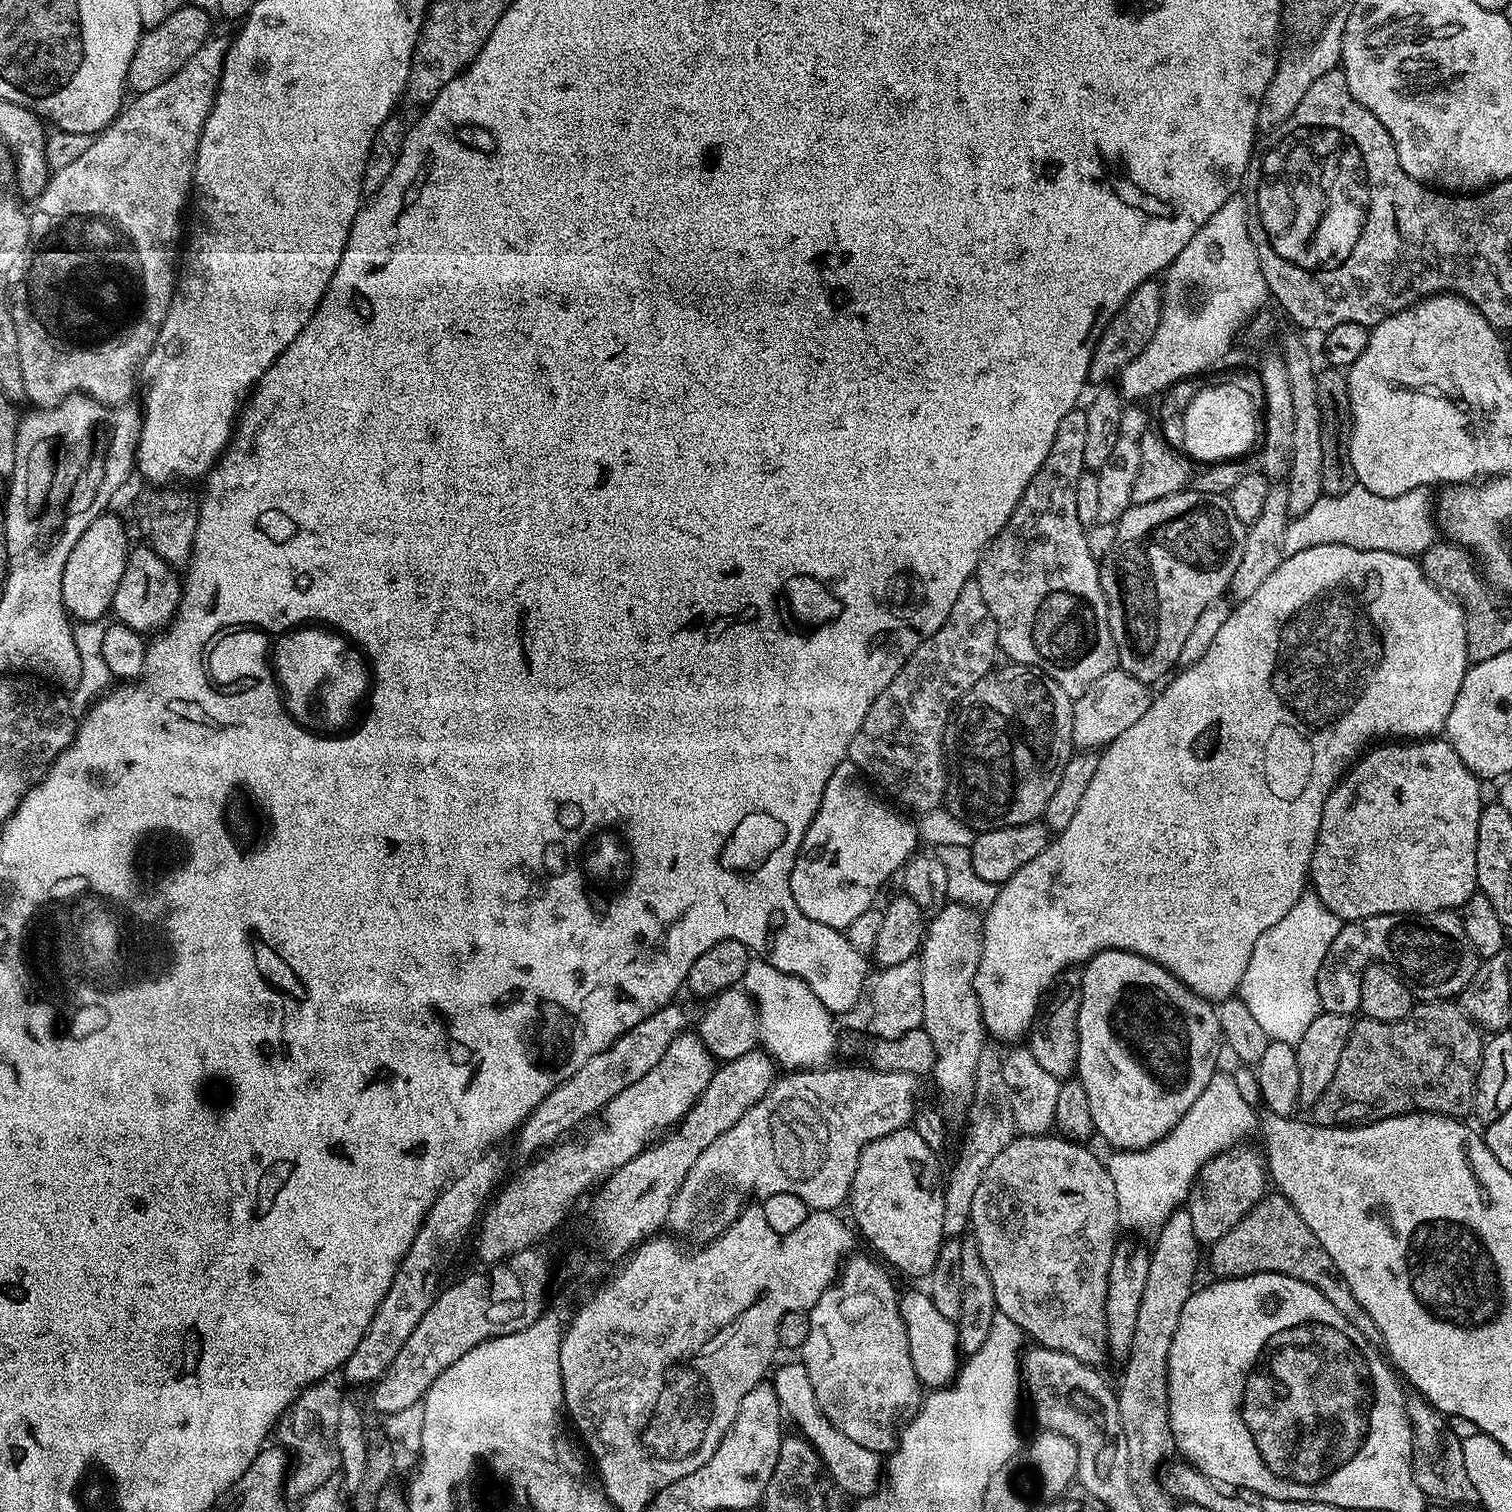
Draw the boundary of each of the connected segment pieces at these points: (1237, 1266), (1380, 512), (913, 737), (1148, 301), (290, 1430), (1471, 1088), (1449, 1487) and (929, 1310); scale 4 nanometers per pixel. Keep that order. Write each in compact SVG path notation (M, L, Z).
M1266 1194L1247 1214L1222 1238L1211 1245L1212 1276L1227 1278L1230 1276L1249 1276L1255 1272L1277 1272L1286 1274L1290 1278L1298 1278L1298 1282L1306 1282L1314 1286L1326 1298L1326 1302L1334 1305L1334 1310L1350 1322L1370 1342L1380 1340L1378 1326L1374 1326L1374 1318L1362 1310L1358 1298L1350 1294L1350 1286L1340 1277L1340 1272L1334 1266L1330 1254L1314 1238L1314 1230L1302 1222L1302 1214L1294 1210L1285 1196L1279 1194Z
M1355 484L1348 491L1321 495L1305 514L1289 519L1283 552L1285 556L1293 556L1310 546L1334 544L1418 556L1438 538L1432 494L1429 488L1415 487L1406 494L1384 496Z
M973 578L966 582L966 586L962 586L962 590L958 590L958 598L954 598L954 606L946 622L942 622L942 626L935 634L927 636L912 651L911 658L902 665L899 674L890 682L890 686L886 686L874 698L858 734L854 734L850 742L847 759L857 764L861 773L873 785L876 783L885 792L883 793L885 797L893 796L901 809L909 808L904 810L916 814L939 809L944 798L946 783L944 728L948 724L949 716L959 704L960 697L965 696L986 673L993 671L997 663L996 656L998 657L996 623L986 606L986 600L982 598L978 582Z
M1156 278L1142 282L1142 286L1138 286L1134 294L1130 294L1130 298L1118 310L1116 317L1104 327L1104 333L1100 335L1100 340L1096 343L1088 371L1089 385L1105 385L1110 376L1115 377L1127 363L1136 358L1138 354L1142 354L1142 350L1150 342L1160 321L1163 301L1162 284Z
M331 1379L319 1380L305 1388L274 1429L274 1436L281 1440L277 1441L290 1453L290 1467L284 1482L284 1494L289 1501L304 1501L318 1486L337 1475L336 1431L342 1393L339 1386L332 1383Z
M1420 1002L1411 1014L1398 1022L1378 1022L1360 1018L1352 1025L1346 1050L1338 1058L1338 1070L1330 1086L1311 1105L1311 1119L1323 1128L1355 1126L1361 1122L1385 1120L1407 1112L1436 1112L1439 1116L1464 1118L1472 1112L1476 1079L1486 1043L1481 1029L1456 1002Z
M1412 1394L1404 1405L1412 1423L1412 1465L1410 1478L1416 1488L1422 1490L1425 1501L1432 1500L1437 1506L1446 1504L1471 1504L1476 1500L1476 1491L1466 1474L1466 1458L1461 1437L1451 1428L1449 1417L1429 1404L1423 1396Z
M927 1291L908 1292L899 1297L900 1317L906 1328L906 1342L910 1348L910 1362L914 1362L914 1374L925 1389L947 1388L958 1371L959 1334L957 1321L945 1318L928 1297Z

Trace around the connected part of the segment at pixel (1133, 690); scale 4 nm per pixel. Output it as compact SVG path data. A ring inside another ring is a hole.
M1121 668L1106 670L1082 695L1075 697L1072 705L1072 743L1080 750L1100 750L1118 734L1130 730L1152 704L1153 693L1149 685L1126 674Z

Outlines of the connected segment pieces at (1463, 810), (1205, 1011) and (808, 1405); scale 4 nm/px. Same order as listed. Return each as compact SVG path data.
M1416 738L1411 742L1384 742L1381 744L1384 744L1381 748L1374 749L1375 747L1373 747L1367 754L1361 755L1355 767L1337 783L1326 798L1322 810L1322 822L1318 826L1316 835L1314 854L1308 867L1311 887L1314 889L1316 897L1326 906L1326 910L1330 910L1341 922L1351 922L1382 914L1423 914L1459 909L1478 891L1476 887L1476 851L1478 850L1478 818L1482 807L1478 798L1480 780L1462 762L1462 758L1458 758L1454 746L1448 743L1447 739Z
M1108 948L1099 952L1083 965L1080 972L1080 1009L1078 1010L1078 1058L1076 1059L1075 1075L1082 1082L1082 1090L1086 1090L1086 1098L1090 1098L1090 1118L1095 1135L1101 1136L1111 1147L1125 1152L1136 1152L1140 1148L1149 1148L1154 1142L1162 1139L1194 1106L1198 1094L1206 1090L1212 1075L1218 1071L1216 1059L1222 1052L1222 1033L1216 1017L1215 1007L1203 1000L1198 994L1191 992L1172 972L1158 966L1152 960L1142 958L1133 952L1123 952L1117 948Z
M804 1363L784 1364L778 1368L771 1373L770 1383L780 1403L780 1411L796 1423L795 1431L815 1448L826 1476L828 1472L829 1478L851 1498L869 1496L875 1492L882 1480L881 1453L866 1450L866 1446L858 1446L858 1442L846 1438L846 1434L829 1423L814 1398L814 1386L810 1386L810 1374Z

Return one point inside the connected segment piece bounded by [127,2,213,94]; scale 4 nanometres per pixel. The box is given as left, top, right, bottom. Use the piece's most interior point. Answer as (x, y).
(162, 50)

